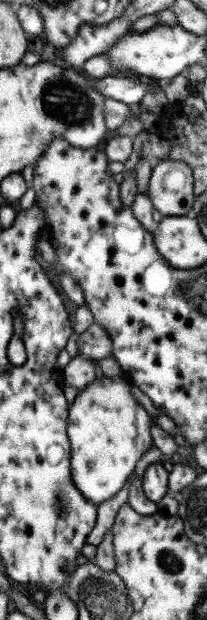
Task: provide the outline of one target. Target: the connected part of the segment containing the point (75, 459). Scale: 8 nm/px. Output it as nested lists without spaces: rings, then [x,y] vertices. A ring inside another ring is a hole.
[[[103,377],[91,381],[86,387],[79,389],[73,402],[68,404],[66,435],[70,444],[70,477],[75,488],[97,507],[101,502],[119,492],[123,482],[129,478],[133,468],[149,446],[153,444],[149,435],[152,425],[150,416],[138,404],[131,393],[131,383],[125,378],[111,380]]]

